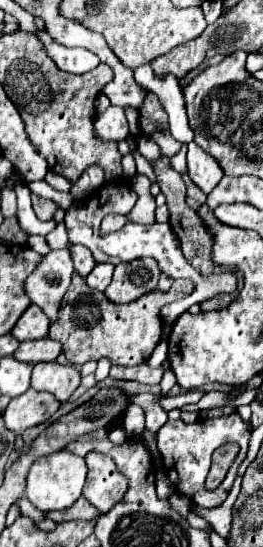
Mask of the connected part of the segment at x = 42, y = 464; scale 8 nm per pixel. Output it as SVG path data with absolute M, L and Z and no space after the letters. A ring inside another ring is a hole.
M57 451L53 455L37 459L27 475L27 499L41 511L55 511L55 509L65 509L71 507L79 497L81 489L85 485L87 477L87 465L85 459L79 455L73 455L71 451Z

